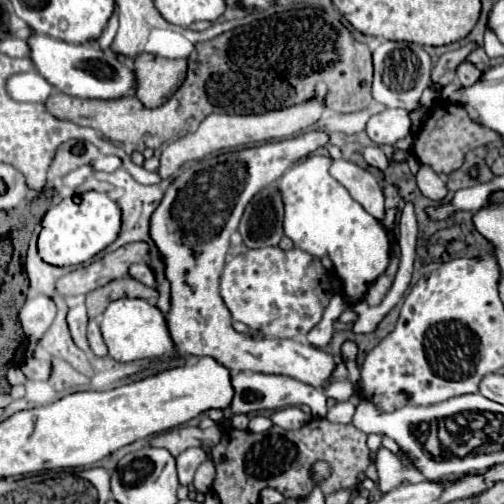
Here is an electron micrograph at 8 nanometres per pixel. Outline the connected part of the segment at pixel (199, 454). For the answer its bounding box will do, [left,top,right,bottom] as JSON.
[177,447,205,485]

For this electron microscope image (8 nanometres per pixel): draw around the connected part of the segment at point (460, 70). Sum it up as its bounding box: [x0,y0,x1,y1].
[457,63,483,87]

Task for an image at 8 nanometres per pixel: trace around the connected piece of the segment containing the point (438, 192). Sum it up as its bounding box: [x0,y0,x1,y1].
[417,165,447,201]

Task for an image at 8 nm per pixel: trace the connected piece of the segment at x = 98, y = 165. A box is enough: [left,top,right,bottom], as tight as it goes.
[91,155,123,173]

